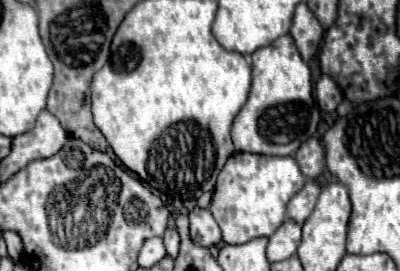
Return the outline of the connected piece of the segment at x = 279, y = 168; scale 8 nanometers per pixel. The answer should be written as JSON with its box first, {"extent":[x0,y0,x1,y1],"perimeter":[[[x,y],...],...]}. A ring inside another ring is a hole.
{"extent":[210,153,306,243],"perimeter":[[[234,153],[218,175],[210,213],[222,229],[224,243],[246,243],[254,237],[270,237],[286,219],[286,203],[306,183],[294,157],[266,157]]]}

